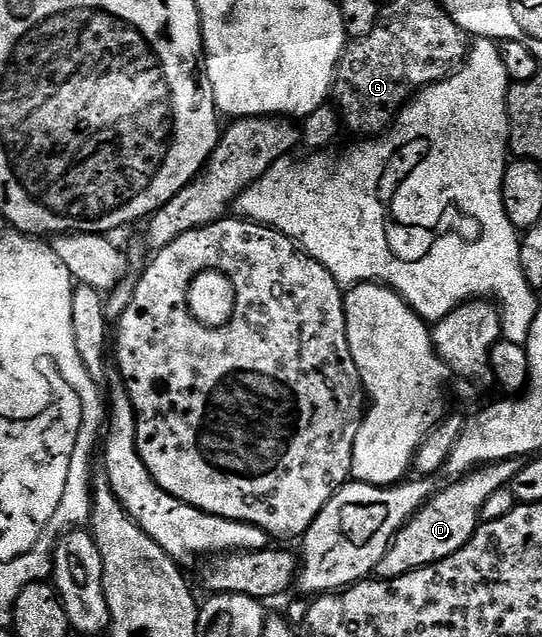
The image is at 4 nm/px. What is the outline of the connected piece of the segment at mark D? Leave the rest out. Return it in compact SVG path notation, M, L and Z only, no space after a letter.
M503 459L500 463L480 465L474 471L451 481L448 487L434 492L431 498L419 508L388 545L386 553L377 561L374 574L380 579L396 579L410 571L433 565L461 549L481 526L481 516L485 501L497 489L510 485L517 477L521 463L519 459Z

